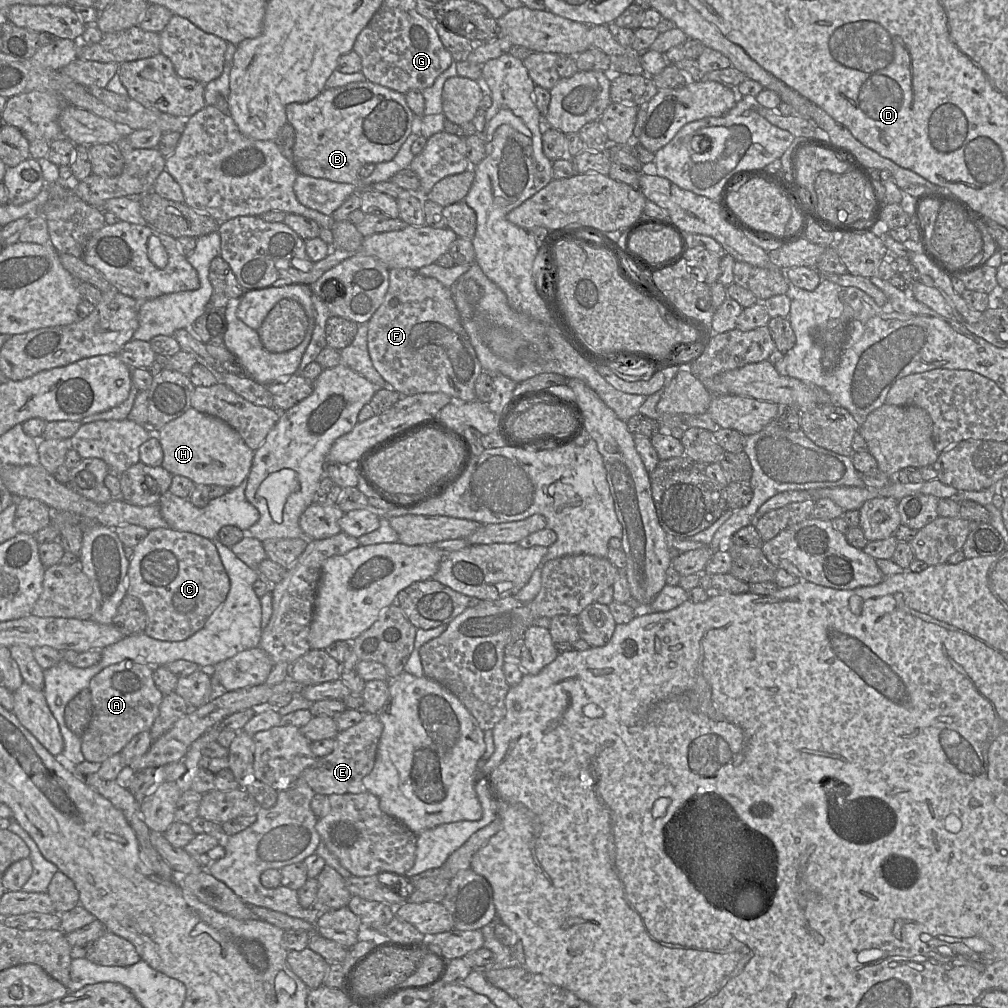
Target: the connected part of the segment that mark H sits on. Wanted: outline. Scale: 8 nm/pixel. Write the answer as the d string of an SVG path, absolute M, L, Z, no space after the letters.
M190 408L168 422L156 436L163 451L161 466L171 475L189 478L195 486L219 485L233 489L249 475L254 451L235 429L217 417Z

